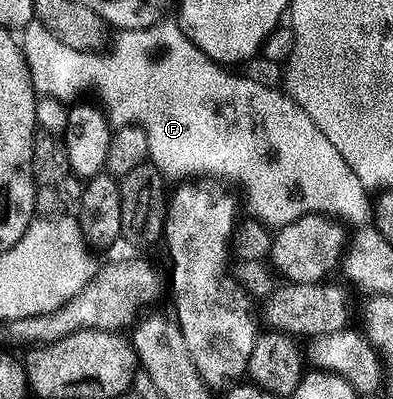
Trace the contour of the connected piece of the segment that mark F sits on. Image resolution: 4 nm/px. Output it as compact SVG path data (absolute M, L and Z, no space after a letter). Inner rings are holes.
M37 21L20 32L20 46L32 85L39 96L74 101L81 91L95 91L100 110L111 128L139 127L148 137L149 162L167 180L194 181L198 175L227 179L242 186L249 214L271 229L277 229L305 215L325 215L349 225L366 225L374 218L371 192L360 185L348 161L332 146L332 141L316 129L312 117L292 101L285 90L250 83L174 83L174 21L153 23L135 31L119 30L110 51L68 48L52 37Z

